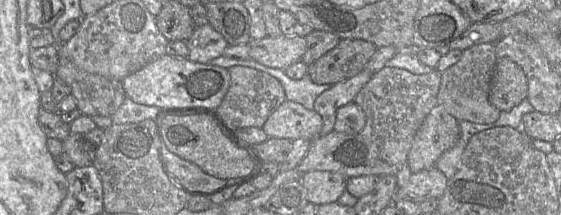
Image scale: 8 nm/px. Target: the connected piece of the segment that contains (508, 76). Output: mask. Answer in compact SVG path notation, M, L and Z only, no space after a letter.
M505 57L498 59L491 78L489 101L499 111L509 111L528 95L527 78L522 68Z

